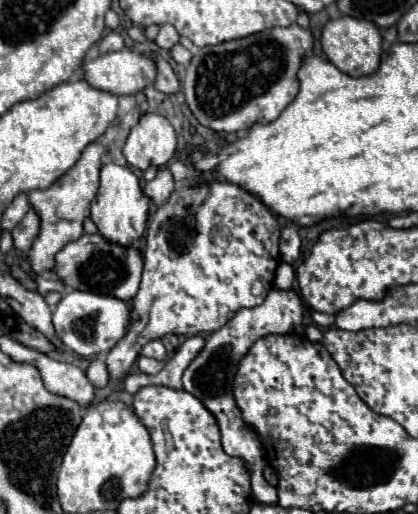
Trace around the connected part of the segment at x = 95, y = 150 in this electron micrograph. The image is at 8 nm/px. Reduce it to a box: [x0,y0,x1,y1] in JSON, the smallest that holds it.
[29,141,105,273]

